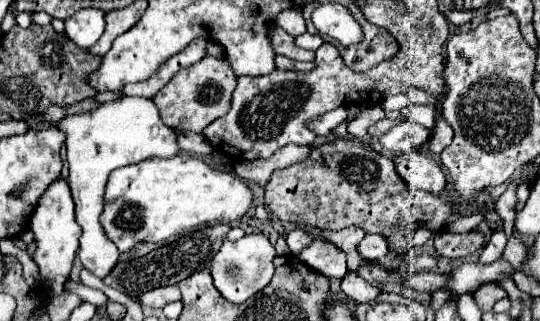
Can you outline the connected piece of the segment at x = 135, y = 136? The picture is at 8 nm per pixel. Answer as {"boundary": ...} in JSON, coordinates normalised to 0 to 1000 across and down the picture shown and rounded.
{"boundary":[[[226,296],[215,315],[189,321],[174,346],[126,358],[107,383],[107,402],[122,414],[130,508],[126,570],[141,632],[141,688],[152,707],[144,801],[163,844],[193,869],[222,801],[219,769],[207,763],[207,751],[193,732],[193,713],[181,688],[193,645],[193,583],[200,545],[219,520],[259,508],[267,495],[307,495],[330,483],[337,464],[326,445],[326,414],[304,389],[289,321],[270,302]]]}

